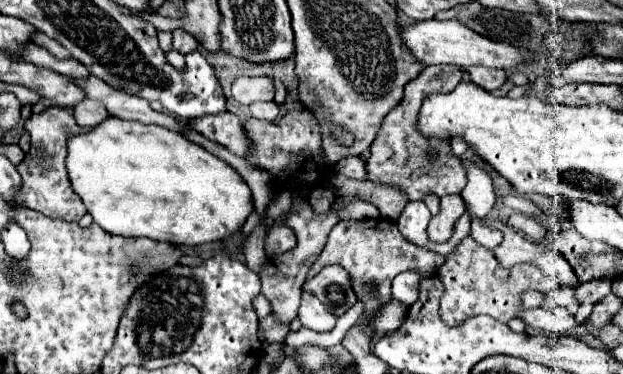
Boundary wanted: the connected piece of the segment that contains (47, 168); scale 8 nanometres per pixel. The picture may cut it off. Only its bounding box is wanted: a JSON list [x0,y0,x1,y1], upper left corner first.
[17,106,87,222]

